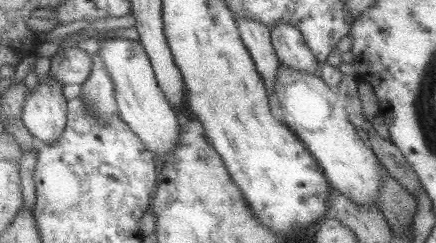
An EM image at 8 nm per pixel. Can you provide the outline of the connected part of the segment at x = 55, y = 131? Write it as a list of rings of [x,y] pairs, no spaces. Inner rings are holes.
[[[53,73],[41,80],[39,87],[27,98],[24,121],[42,143],[53,145],[66,133],[70,119],[70,101]]]

